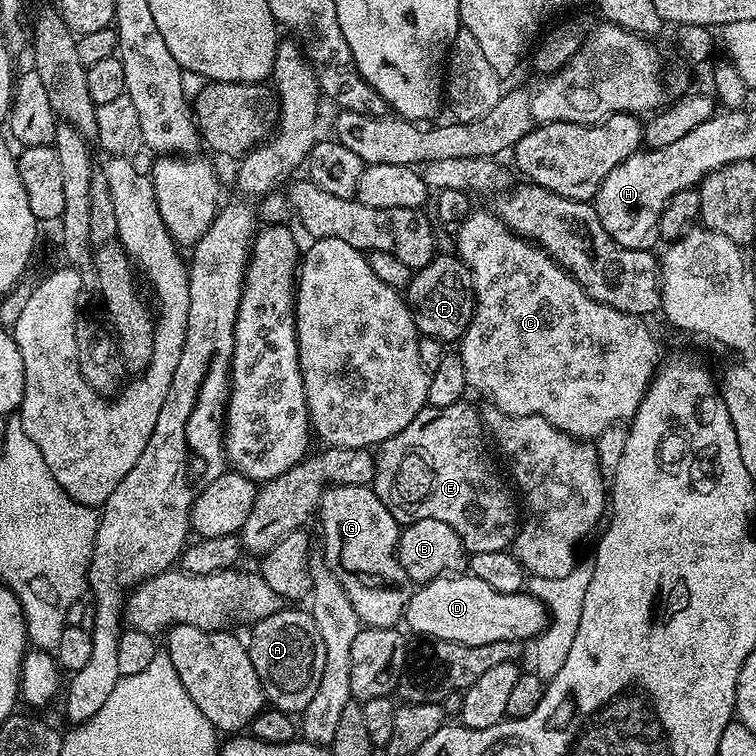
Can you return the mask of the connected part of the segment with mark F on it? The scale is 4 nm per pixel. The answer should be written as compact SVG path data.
M437 254L427 266L413 275L406 289L406 299L416 331L421 336L429 336L441 342L459 341L472 317L472 275L459 256Z

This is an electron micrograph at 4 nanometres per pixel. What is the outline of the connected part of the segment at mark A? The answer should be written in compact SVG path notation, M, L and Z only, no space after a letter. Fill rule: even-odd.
M284 606L269 617L255 621L250 628L252 637L247 637L246 640L250 662L254 662L254 670L258 670L258 678L264 687L267 703L289 714L299 714L306 706L310 706L310 698L314 698L314 690L318 690L318 682L322 682L322 665L326 662L322 634L318 634L318 626L314 626L311 611L299 612L296 608L299 607Z

